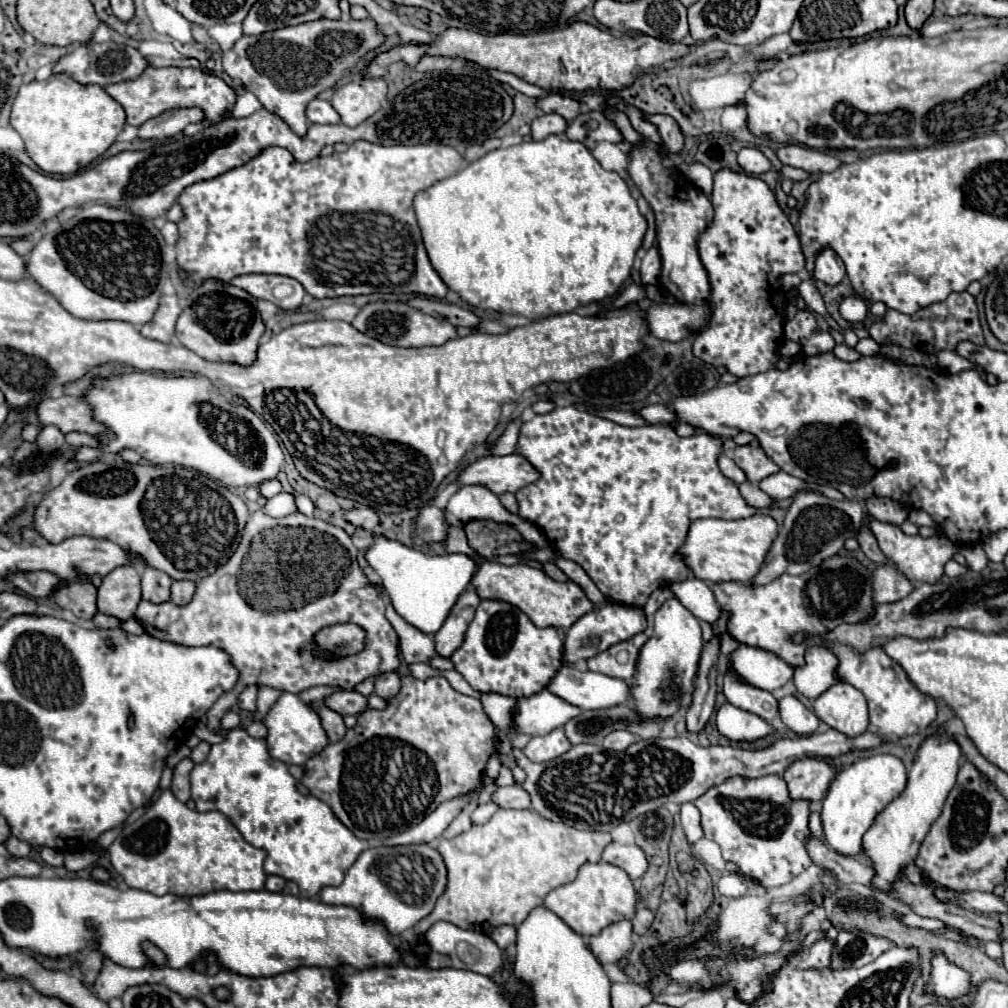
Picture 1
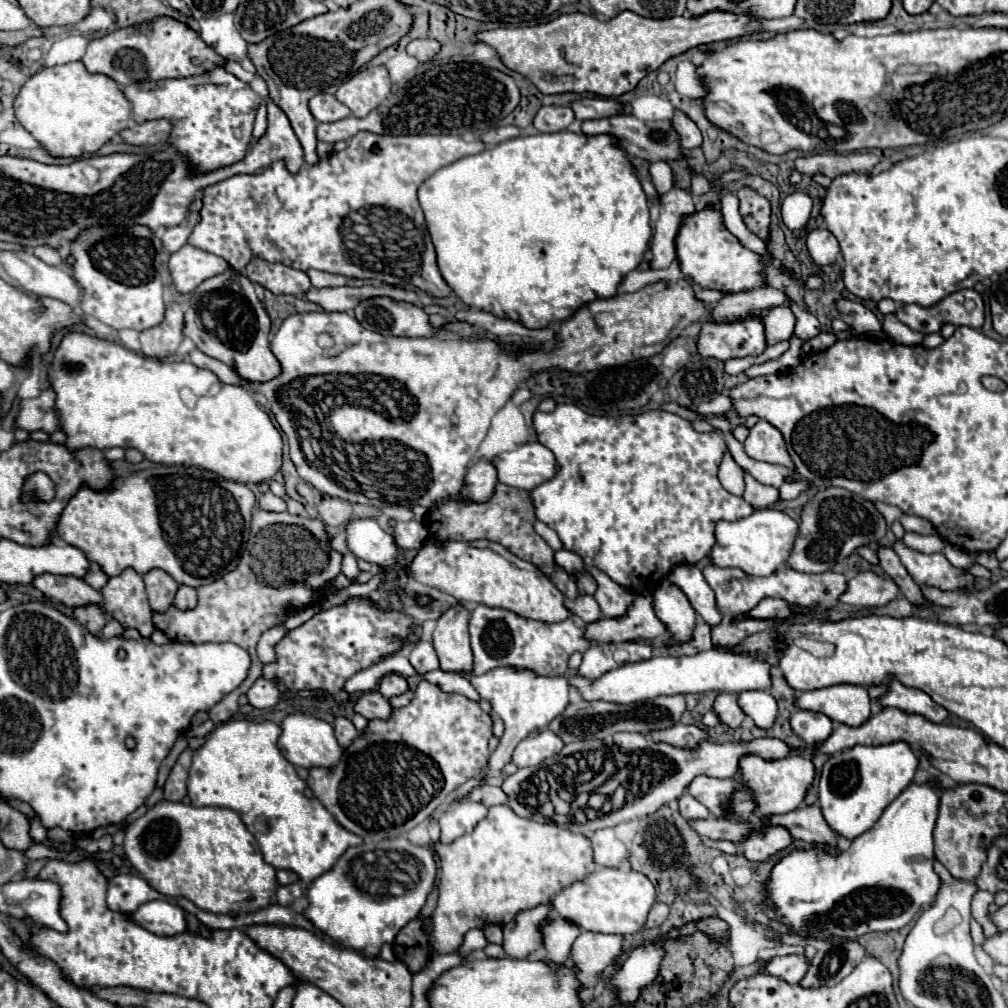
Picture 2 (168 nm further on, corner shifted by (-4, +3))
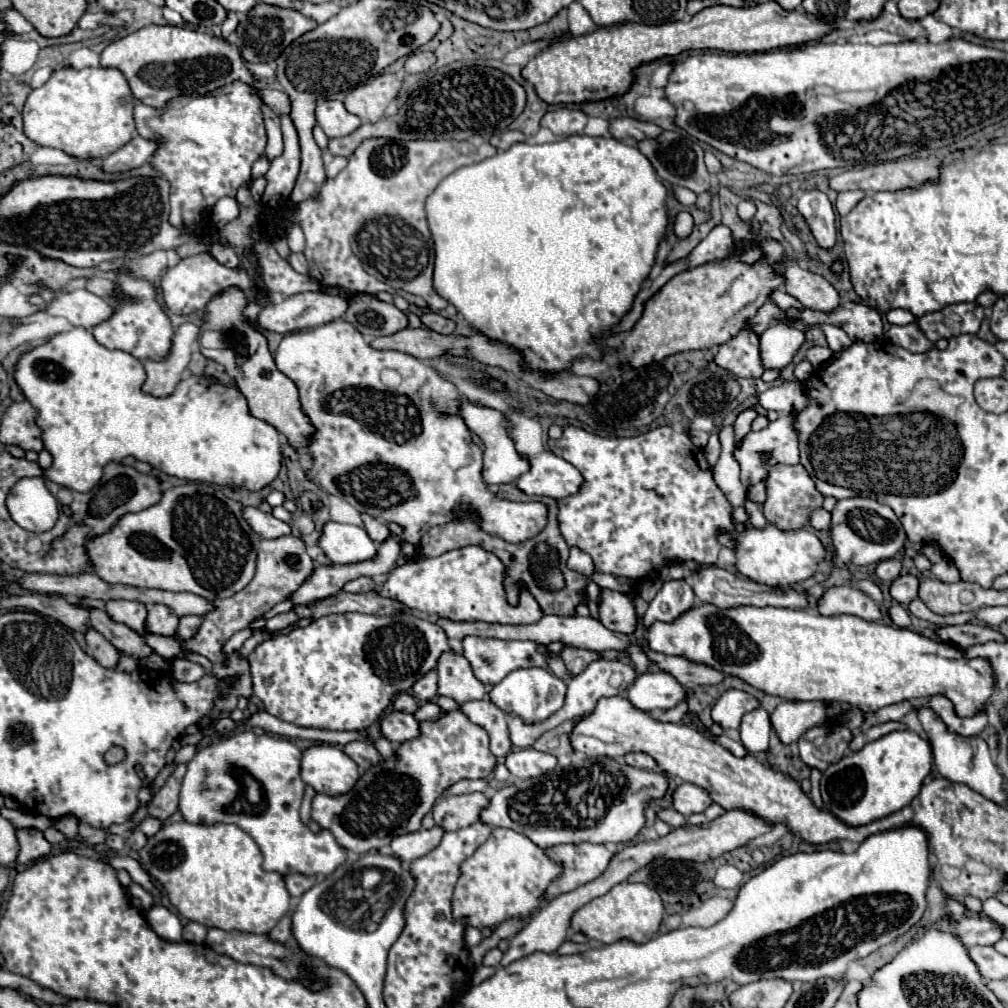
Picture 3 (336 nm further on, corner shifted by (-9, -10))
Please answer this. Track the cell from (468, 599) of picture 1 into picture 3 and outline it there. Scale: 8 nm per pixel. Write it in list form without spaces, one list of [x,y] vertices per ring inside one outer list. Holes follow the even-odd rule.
[[[460,651],[444,653],[436,667],[438,673],[438,695],[450,697],[458,703],[482,699],[484,685],[474,677],[468,661]]]

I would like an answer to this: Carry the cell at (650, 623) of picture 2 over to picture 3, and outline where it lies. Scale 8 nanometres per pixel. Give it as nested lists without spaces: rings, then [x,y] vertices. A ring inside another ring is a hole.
[[[700,605],[684,611],[670,623],[656,621],[646,631],[650,649],[666,655],[680,655],[692,663],[704,663],[724,675],[738,677],[744,683],[780,699],[792,701],[824,701],[824,703],[848,703],[864,713],[874,713],[880,707],[906,701],[924,699],[926,695],[946,695],[960,717],[970,717],[984,709],[988,697],[994,691],[992,667],[986,659],[966,659],[962,651],[952,643],[934,641],[922,637],[910,629],[900,629],[894,625],[868,623],[860,617],[840,615],[824,617],[810,615],[796,609],[776,609],[776,607],[736,607],[736,609],[716,609],[716,605]]]

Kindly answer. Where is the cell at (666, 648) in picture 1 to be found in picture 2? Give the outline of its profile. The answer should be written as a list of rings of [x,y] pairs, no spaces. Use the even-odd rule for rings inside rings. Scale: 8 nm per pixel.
[[[665,578],[655,590],[653,598],[655,598],[653,610],[657,618],[667,626],[671,638],[679,644],[693,640],[697,614],[691,608],[691,602],[687,600],[687,596]]]

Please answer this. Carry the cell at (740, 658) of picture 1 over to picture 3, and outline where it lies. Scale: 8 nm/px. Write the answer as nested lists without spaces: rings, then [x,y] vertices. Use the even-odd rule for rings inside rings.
[[[664,671],[638,675],[634,685],[628,691],[628,699],[634,707],[642,711],[652,709],[672,709],[686,697],[682,685]]]

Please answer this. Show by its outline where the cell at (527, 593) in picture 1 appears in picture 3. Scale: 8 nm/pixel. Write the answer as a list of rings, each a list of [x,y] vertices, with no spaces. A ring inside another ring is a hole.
[[[464,547],[448,551],[440,557],[416,557],[404,565],[396,565],[388,571],[386,581],[378,589],[382,597],[400,601],[412,611],[426,613],[430,617],[444,617],[450,621],[486,621],[500,625],[528,625],[542,617],[542,611],[534,597],[522,589],[518,607],[510,607],[504,599],[504,565],[500,559],[480,547]]]

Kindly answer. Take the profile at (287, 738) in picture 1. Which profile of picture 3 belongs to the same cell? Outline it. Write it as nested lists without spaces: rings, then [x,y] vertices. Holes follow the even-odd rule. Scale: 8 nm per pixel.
[[[312,745],[302,753],[302,781],[316,793],[348,793],[360,779],[358,765],[336,745]]]

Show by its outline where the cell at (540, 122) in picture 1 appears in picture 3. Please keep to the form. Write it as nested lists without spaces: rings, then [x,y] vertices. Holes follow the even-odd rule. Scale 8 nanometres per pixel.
[[[560,107],[556,111],[548,111],[542,117],[540,125],[548,127],[558,137],[568,137],[568,135],[574,135],[574,133],[582,133],[586,121],[588,121],[588,115],[584,111]]]

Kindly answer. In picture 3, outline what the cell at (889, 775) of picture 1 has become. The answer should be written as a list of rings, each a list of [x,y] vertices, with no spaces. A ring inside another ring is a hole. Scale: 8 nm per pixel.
[[[894,731],[842,757],[822,773],[820,791],[824,805],[848,825],[868,825],[904,809],[920,791],[932,767],[930,741],[912,731]]]

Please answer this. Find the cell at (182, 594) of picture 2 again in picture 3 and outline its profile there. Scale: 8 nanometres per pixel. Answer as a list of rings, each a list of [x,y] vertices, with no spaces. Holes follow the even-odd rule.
[[[198,615],[180,617],[180,625],[178,625],[178,631],[176,631],[176,639],[180,639],[180,641],[192,639],[196,635],[200,623],[202,623],[202,617],[198,617]]]

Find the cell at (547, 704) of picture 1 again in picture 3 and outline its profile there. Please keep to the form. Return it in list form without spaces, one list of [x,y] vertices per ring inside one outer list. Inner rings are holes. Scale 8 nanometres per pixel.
[[[540,667],[512,671],[498,685],[494,685],[494,689],[490,691],[492,703],[496,703],[506,713],[514,711],[526,723],[544,721],[546,717],[550,717],[552,713],[556,713],[564,705],[564,697],[566,697],[566,683],[562,679],[558,679],[552,671],[540,669]]]

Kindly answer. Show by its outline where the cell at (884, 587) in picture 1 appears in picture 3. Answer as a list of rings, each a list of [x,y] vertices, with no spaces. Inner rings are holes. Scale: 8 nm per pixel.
[[[850,585],[842,587],[830,587],[824,591],[824,595],[818,601],[820,615],[856,615],[864,621],[880,621],[882,613],[878,605],[860,589],[854,589]]]

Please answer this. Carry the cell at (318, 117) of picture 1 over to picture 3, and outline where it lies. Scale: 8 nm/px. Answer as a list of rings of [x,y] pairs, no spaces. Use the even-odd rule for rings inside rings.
[[[322,101],[316,107],[316,123],[324,129],[324,133],[332,137],[346,137],[348,133],[356,131],[362,121],[360,117],[346,111],[342,101]]]

